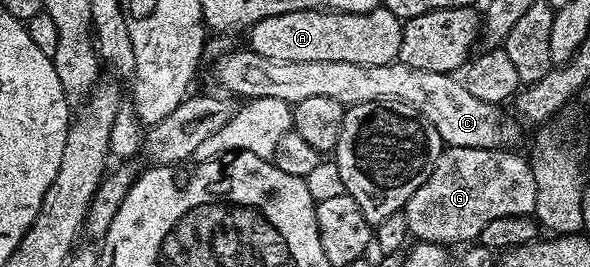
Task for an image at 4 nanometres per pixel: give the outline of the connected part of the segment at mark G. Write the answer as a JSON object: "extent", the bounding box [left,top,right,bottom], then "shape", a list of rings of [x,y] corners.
{"extent":[405,147,537,246],"shape":[[[444,147],[429,178],[409,198],[405,209],[408,233],[419,242],[454,246],[474,241],[493,218],[532,215],[537,188],[531,167],[506,147]]]}

